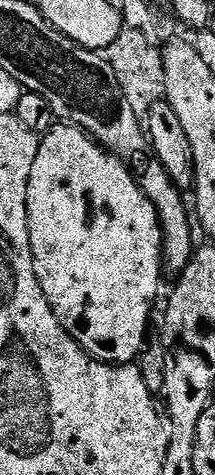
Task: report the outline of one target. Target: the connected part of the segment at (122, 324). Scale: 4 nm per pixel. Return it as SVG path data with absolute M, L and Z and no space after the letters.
M58 123L49 133L40 138L38 155L30 171L28 184L28 226L30 227L30 247L34 255L34 271L40 280L46 299L52 304L52 310L58 315L64 330L71 335L89 357L104 361L108 365L130 365L144 352L144 346L150 336L148 320L152 317L152 304L160 293L160 277L164 273L164 232L160 226L160 216L154 203L142 191L131 169L110 153L103 145L92 140L83 129L75 125Z

